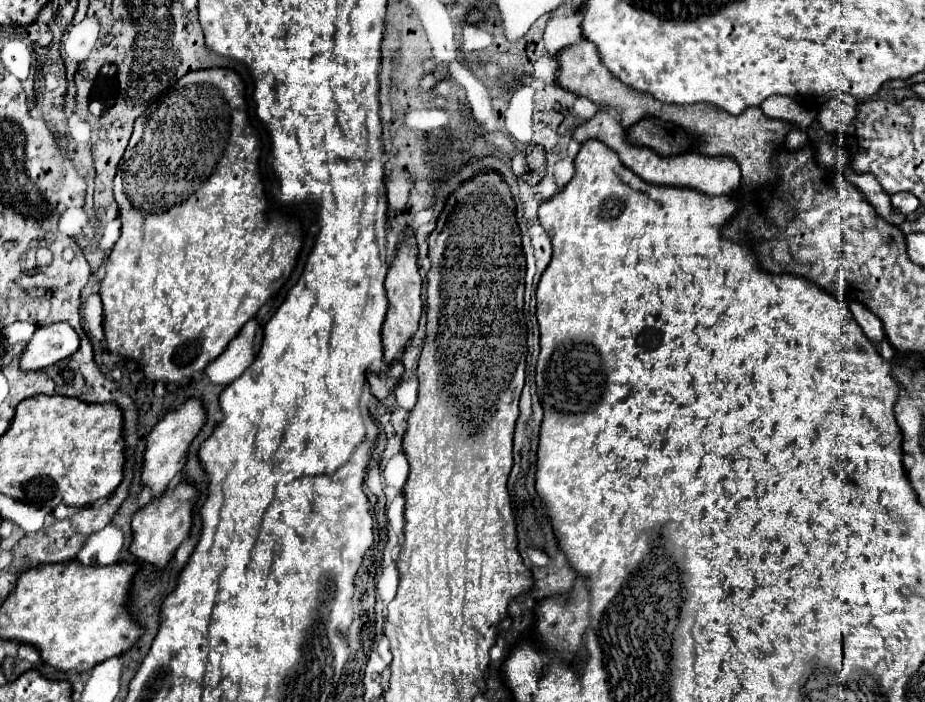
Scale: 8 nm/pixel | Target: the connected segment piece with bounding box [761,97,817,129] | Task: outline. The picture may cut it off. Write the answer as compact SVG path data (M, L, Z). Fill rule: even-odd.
M769 97L761 103L761 111L773 119L783 119L783 121L789 121L789 123L795 123L799 125L801 129L809 127L817 113L815 111L807 111L803 107L799 107L793 99L789 97Z

